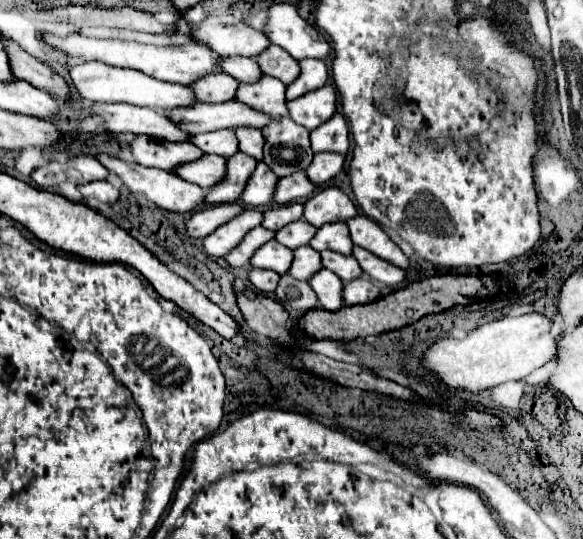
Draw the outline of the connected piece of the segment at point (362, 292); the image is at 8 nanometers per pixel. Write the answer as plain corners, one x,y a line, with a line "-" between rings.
356,278
344,288
344,304
346,306
356,306
356,304
370,304
380,298
380,288
372,284
370,280

